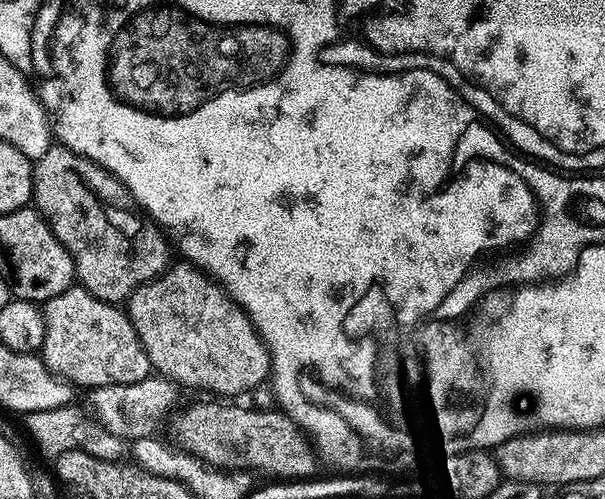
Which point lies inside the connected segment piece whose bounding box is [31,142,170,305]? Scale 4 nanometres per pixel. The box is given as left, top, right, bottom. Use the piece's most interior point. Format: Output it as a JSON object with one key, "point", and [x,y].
{"point":[114,249]}

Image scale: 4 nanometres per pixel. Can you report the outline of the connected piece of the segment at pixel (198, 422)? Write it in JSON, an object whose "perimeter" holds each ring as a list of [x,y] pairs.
{"perimeter":[[[212,398],[201,400],[204,400],[201,404],[182,409],[172,420],[172,432],[176,435],[174,444],[181,452],[198,457],[211,468],[261,472],[268,476],[264,478],[279,478],[284,482],[303,480],[315,473],[312,471],[318,468],[317,453],[310,447],[304,432],[283,412],[263,412],[260,406],[242,409],[236,402],[217,402]]]}

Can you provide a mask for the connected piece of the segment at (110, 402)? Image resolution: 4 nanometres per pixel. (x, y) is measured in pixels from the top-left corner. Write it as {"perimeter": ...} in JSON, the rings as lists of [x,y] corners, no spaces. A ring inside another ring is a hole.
{"perimeter":[[[149,375],[148,379],[133,384],[111,384],[98,386],[87,393],[91,415],[110,434],[114,434],[123,442],[131,442],[138,438],[153,435],[158,420],[171,408],[176,400],[177,389],[172,381],[159,375]]]}

